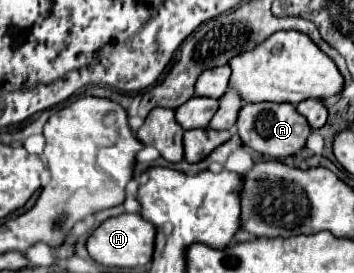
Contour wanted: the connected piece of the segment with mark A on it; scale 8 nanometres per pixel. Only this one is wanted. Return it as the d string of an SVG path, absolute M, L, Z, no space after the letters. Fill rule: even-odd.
M246 103L238 113L236 129L244 145L274 159L284 159L300 151L312 133L306 119L302 119L302 115L298 115L296 107L290 103Z

